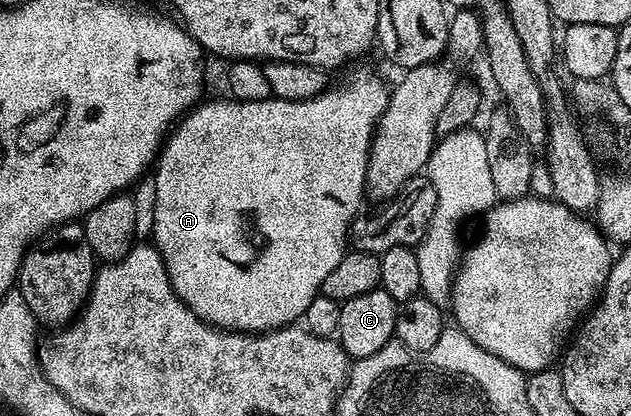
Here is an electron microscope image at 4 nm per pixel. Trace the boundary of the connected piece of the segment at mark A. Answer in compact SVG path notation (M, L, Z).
M358 67L346 80L343 81L342 87L331 86L322 92L321 95L315 95L312 99L276 99L269 98L264 101L240 101L223 97L223 99L214 99L211 103L207 101L199 102L190 108L177 123L174 124L169 135L166 136L165 143L162 144L162 150L156 160L156 170L154 175L154 239L153 246L158 248L158 252L162 254L162 260L166 262L166 272L170 278L170 284L175 293L184 301L184 305L188 305L196 313L196 317L200 317L206 323L211 324L224 331L245 331L247 333L261 333L263 331L275 331L278 327L288 327L297 324L299 320L305 316L308 305L312 305L312 301L320 294L324 281L328 278L328 273L332 273L332 269L336 269L336 265L340 265L343 255L348 250L348 236L350 233L350 224L358 218L363 210L362 199L367 198L366 193L366 174L368 173L368 161L370 160L370 141L374 138L374 128L378 126L378 118L384 113L384 109L390 100L391 88L386 87L386 83L374 71L369 71L366 67Z

